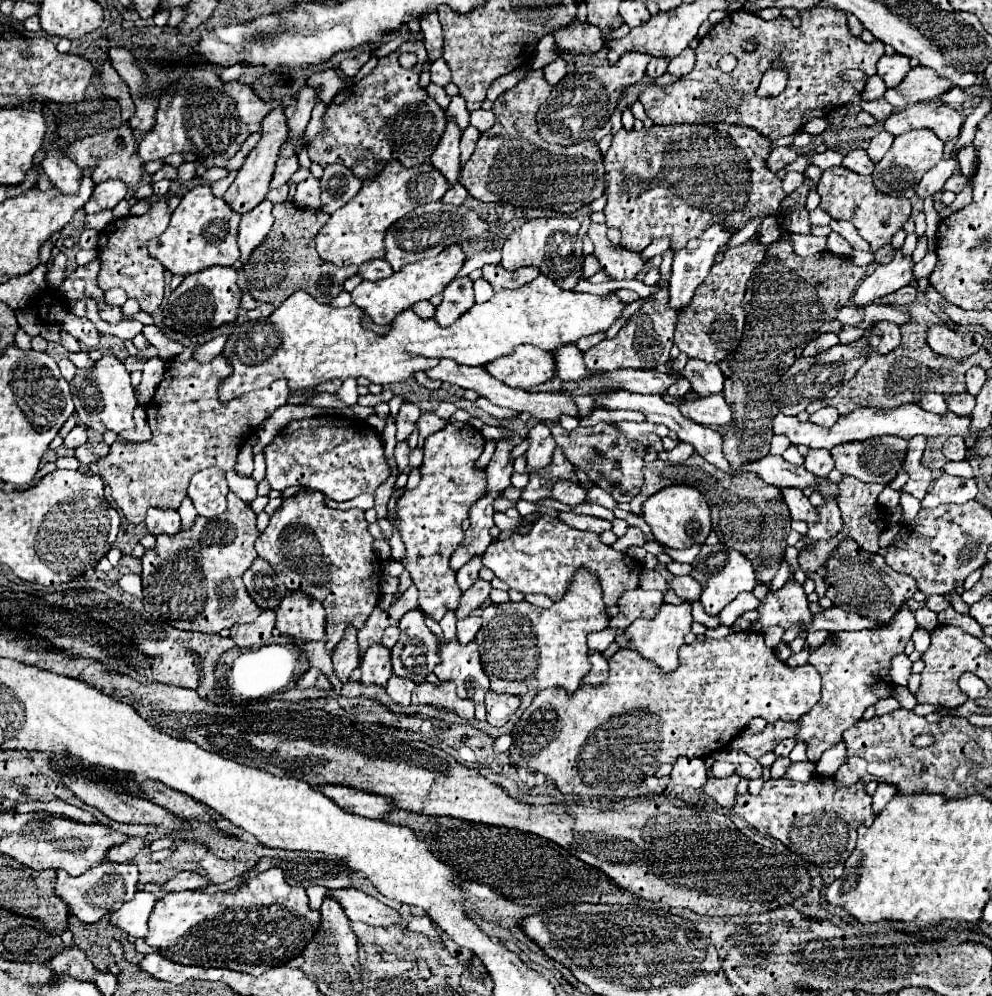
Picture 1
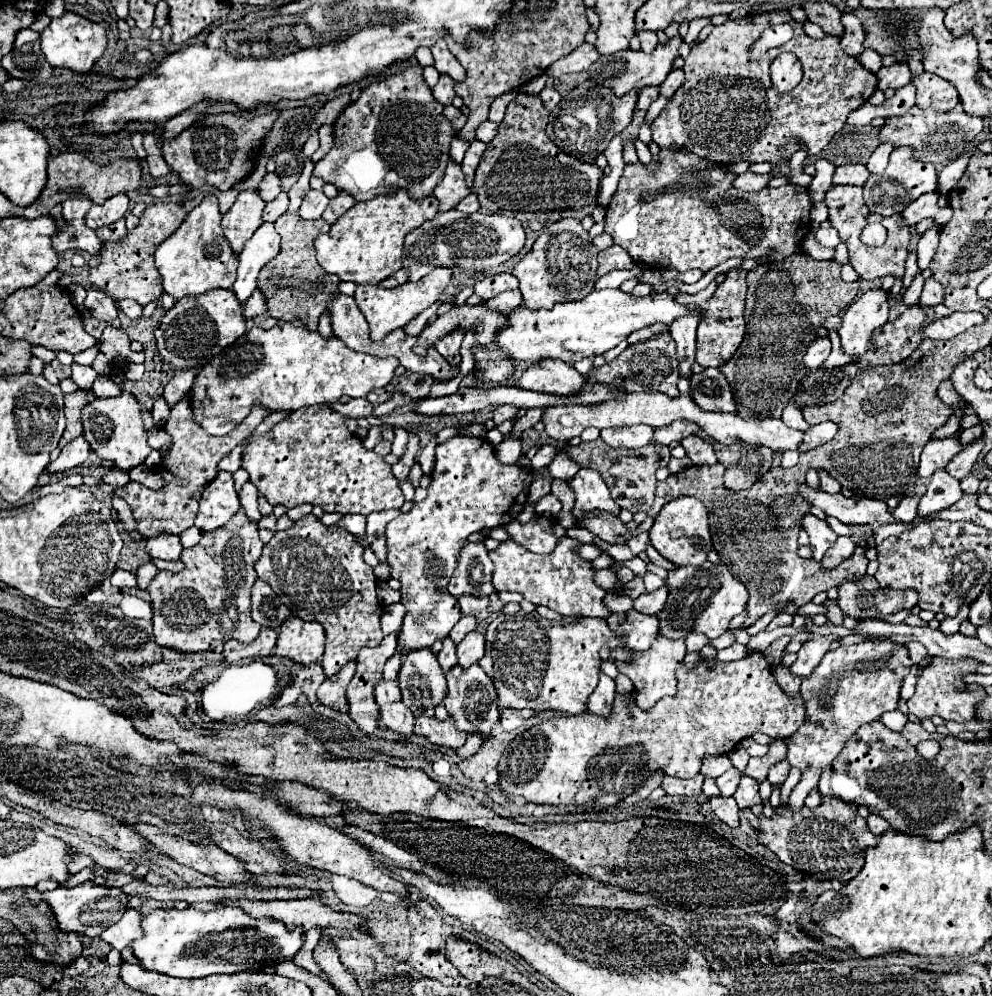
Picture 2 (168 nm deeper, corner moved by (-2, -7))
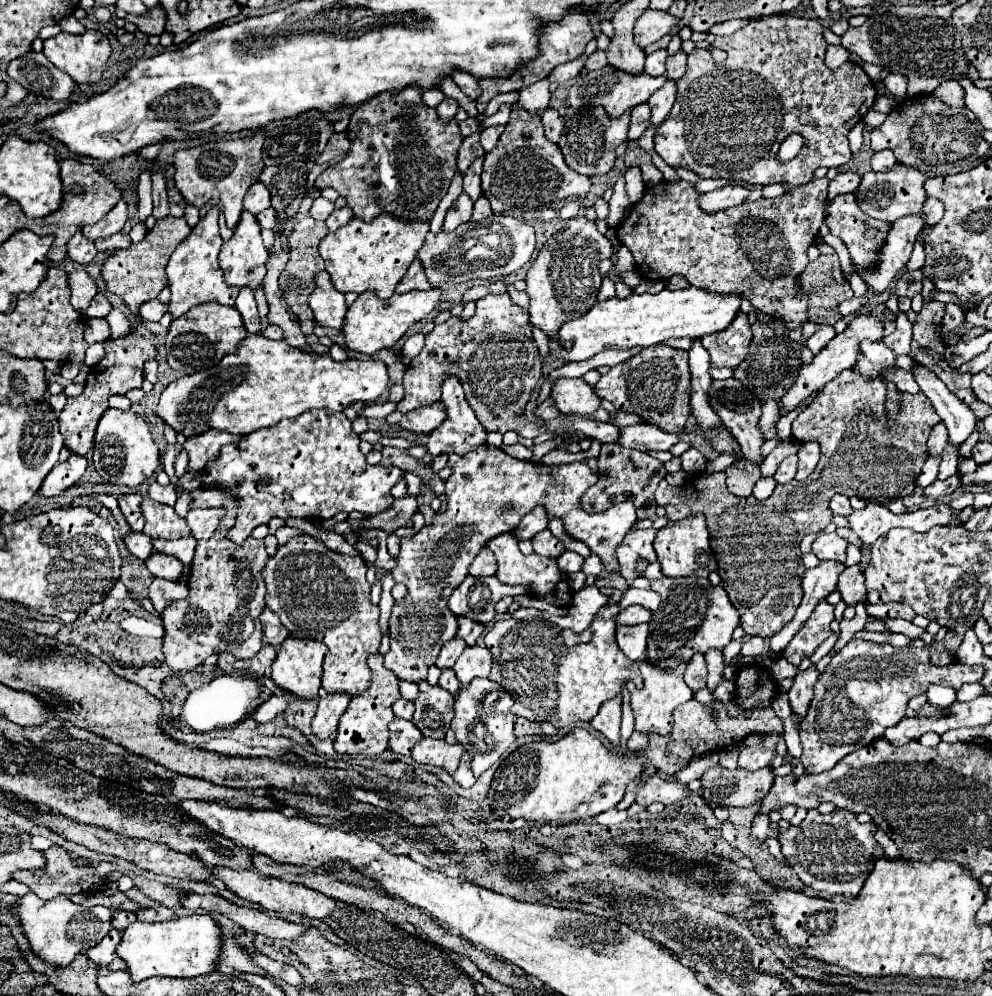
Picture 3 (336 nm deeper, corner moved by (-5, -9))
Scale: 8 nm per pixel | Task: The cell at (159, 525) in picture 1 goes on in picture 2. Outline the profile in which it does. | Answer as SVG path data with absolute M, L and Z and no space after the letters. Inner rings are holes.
M159 533L157 537L149 537L145 551L149 553L149 557L157 557L157 559L169 559L169 561L177 561L183 545L179 541L179 535L173 533Z

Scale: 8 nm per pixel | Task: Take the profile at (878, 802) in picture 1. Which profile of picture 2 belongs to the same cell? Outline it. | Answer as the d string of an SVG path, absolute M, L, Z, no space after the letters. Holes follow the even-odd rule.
M871 813L871 815L867 817L867 823L869 823L869 829L871 829L875 835L883 833L883 829L889 827L889 823L883 821L883 817L881 817L881 815L875 815L875 813Z

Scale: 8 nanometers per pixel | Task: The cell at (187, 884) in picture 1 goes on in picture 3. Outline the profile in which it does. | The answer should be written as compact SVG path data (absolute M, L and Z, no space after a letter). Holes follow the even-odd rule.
M114 911L112 927L118 929L118 931L124 931L134 921L136 921L136 913L132 913L132 911Z

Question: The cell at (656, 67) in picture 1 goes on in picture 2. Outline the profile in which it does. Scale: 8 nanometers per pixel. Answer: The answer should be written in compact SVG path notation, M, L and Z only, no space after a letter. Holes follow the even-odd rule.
M647 85L645 89L641 89L637 109L649 109L649 105L657 99L657 95L659 95L659 85Z

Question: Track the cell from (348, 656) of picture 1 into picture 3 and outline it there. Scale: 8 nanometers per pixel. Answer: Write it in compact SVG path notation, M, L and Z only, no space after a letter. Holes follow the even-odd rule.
M322 695L318 699L316 717L312 719L312 733L318 739L328 739L330 735L334 735L348 703L350 699L346 699L346 695Z

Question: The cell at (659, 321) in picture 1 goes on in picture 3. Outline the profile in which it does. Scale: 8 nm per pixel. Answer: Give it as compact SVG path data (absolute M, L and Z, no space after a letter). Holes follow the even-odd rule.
M666 345L642 349L618 367L610 367L594 387L600 399L610 401L618 411L636 413L642 423L656 425L668 433L680 433L690 415L690 367L688 353Z

